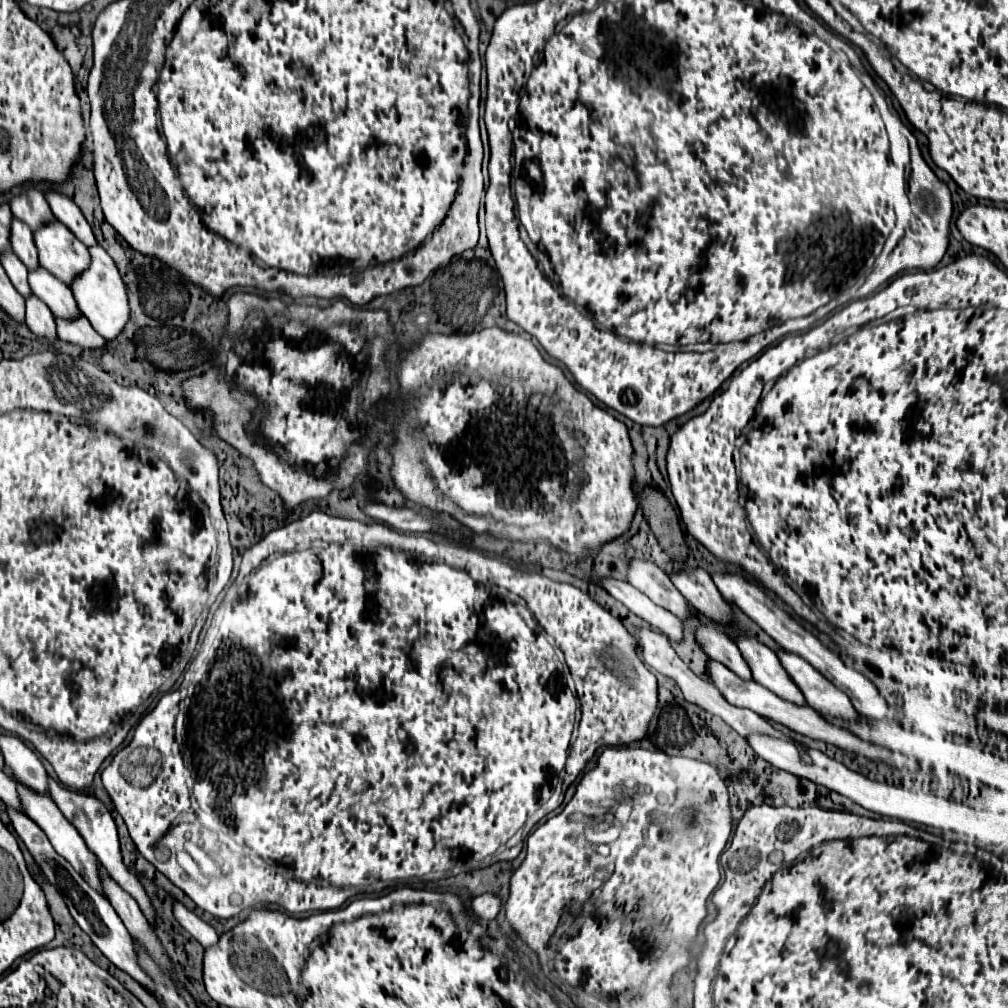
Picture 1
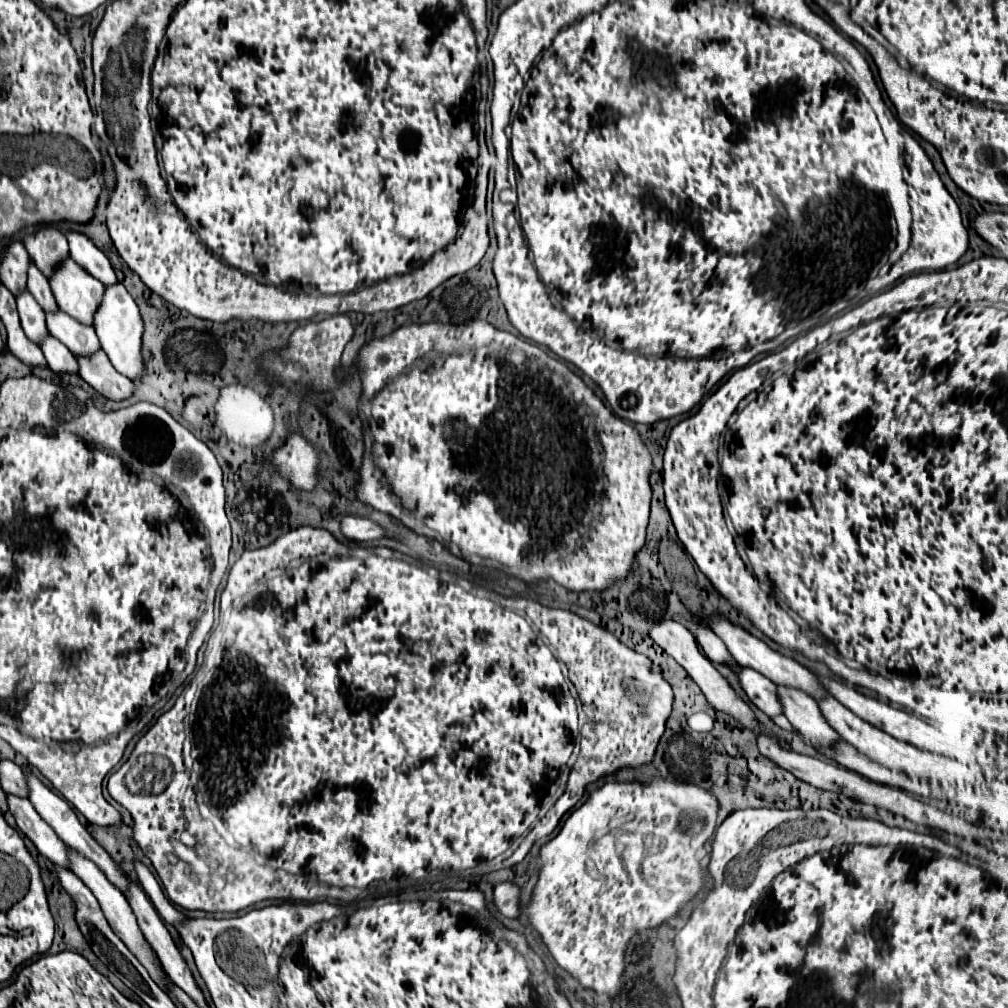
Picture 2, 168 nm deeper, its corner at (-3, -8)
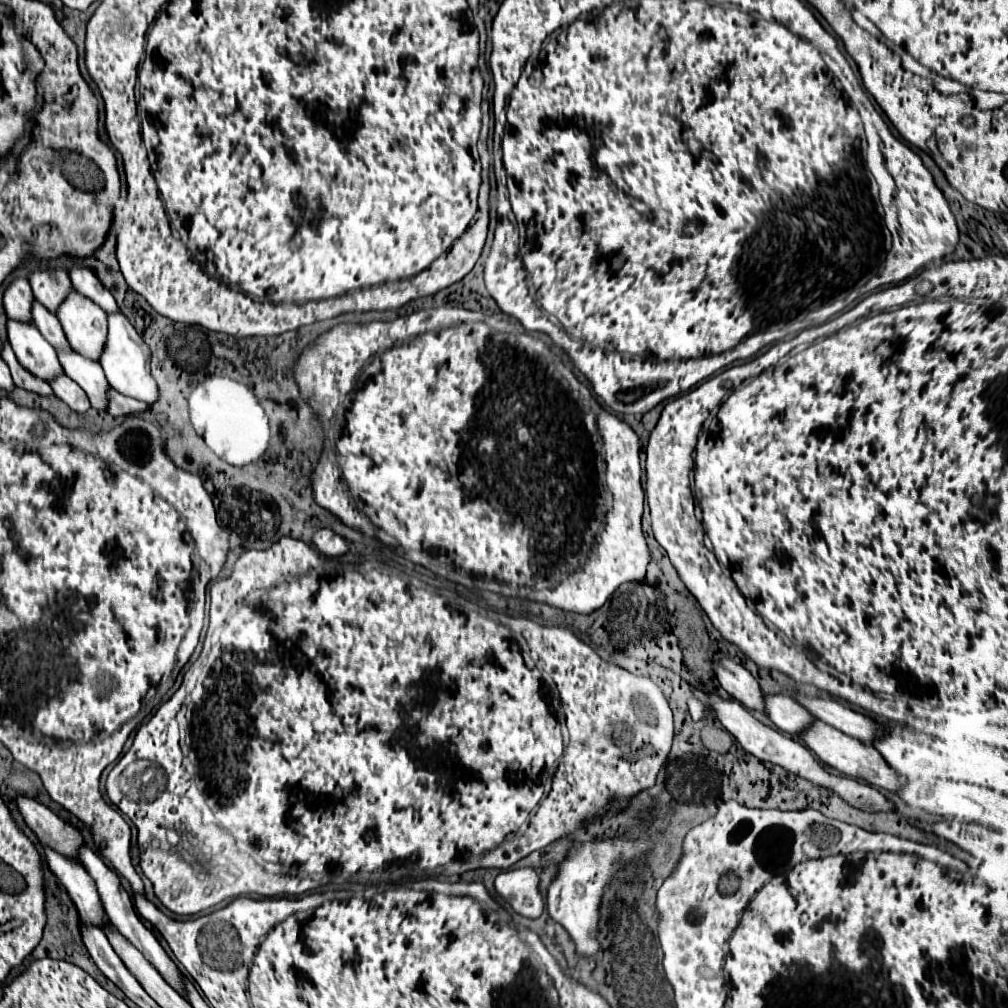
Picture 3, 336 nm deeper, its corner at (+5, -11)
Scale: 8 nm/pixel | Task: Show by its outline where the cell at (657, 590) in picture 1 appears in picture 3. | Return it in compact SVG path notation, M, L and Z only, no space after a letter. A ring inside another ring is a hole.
M723 657L719 663L715 663L715 675L717 675L719 685L733 699L743 703L743 707L765 713L765 701L763 701L759 683L741 663L735 663L733 659Z

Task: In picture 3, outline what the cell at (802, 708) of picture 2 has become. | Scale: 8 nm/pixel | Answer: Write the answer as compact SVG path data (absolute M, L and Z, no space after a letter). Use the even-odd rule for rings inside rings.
M815 721L809 731L805 731L801 735L801 739L807 743L807 747L829 767L837 769L839 773L847 775L847 777L853 777L853 779L861 779L865 783L871 783L875 787L881 787L881 789L887 789L891 793L897 791L897 787L901 787L901 777L885 763L885 759L881 759L881 755L877 755L877 749L871 745L865 745L837 729L833 729L831 725L823 723L823 721Z

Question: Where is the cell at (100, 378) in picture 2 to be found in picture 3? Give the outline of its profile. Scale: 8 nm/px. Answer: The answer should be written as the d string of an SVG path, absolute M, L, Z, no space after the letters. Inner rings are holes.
M109 391L109 407L107 407L109 415L113 417L127 417L127 415L139 415L139 413L147 413L149 405L135 401L131 397L125 397L117 391Z

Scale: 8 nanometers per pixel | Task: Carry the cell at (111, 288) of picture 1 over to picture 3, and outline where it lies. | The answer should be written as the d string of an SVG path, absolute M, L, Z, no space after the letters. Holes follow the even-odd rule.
M121 311L109 315L109 335L101 355L101 367L105 371L109 385L125 397L153 405L159 399L159 389L149 373L149 361L151 361L151 351L147 343L141 339L141 335L135 331L135 327L129 323L129 319Z

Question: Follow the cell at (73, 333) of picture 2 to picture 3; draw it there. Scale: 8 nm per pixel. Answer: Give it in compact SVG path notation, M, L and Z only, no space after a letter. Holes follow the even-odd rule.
M59 351L59 361L65 373L87 393L91 407L97 411L105 411L109 383L101 371L101 365L97 361L81 357L75 351L69 351L69 353Z

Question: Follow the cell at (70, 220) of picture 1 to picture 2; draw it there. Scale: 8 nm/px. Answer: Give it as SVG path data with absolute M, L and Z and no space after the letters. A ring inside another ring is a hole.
M75 230L67 232L67 240L69 240L69 254L91 276L101 280L103 284L115 284L117 282L109 258L93 244L93 240L89 240L87 236L83 236L81 232L75 232Z

